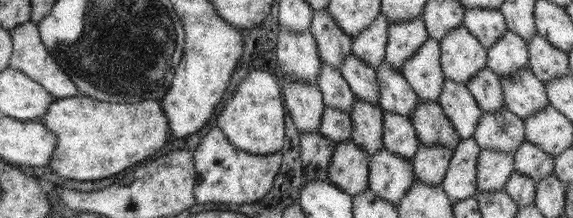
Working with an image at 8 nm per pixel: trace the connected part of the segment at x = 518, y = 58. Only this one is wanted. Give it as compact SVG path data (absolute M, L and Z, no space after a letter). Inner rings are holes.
M508 29L493 46L487 48L487 67L499 77L529 68L528 41Z

